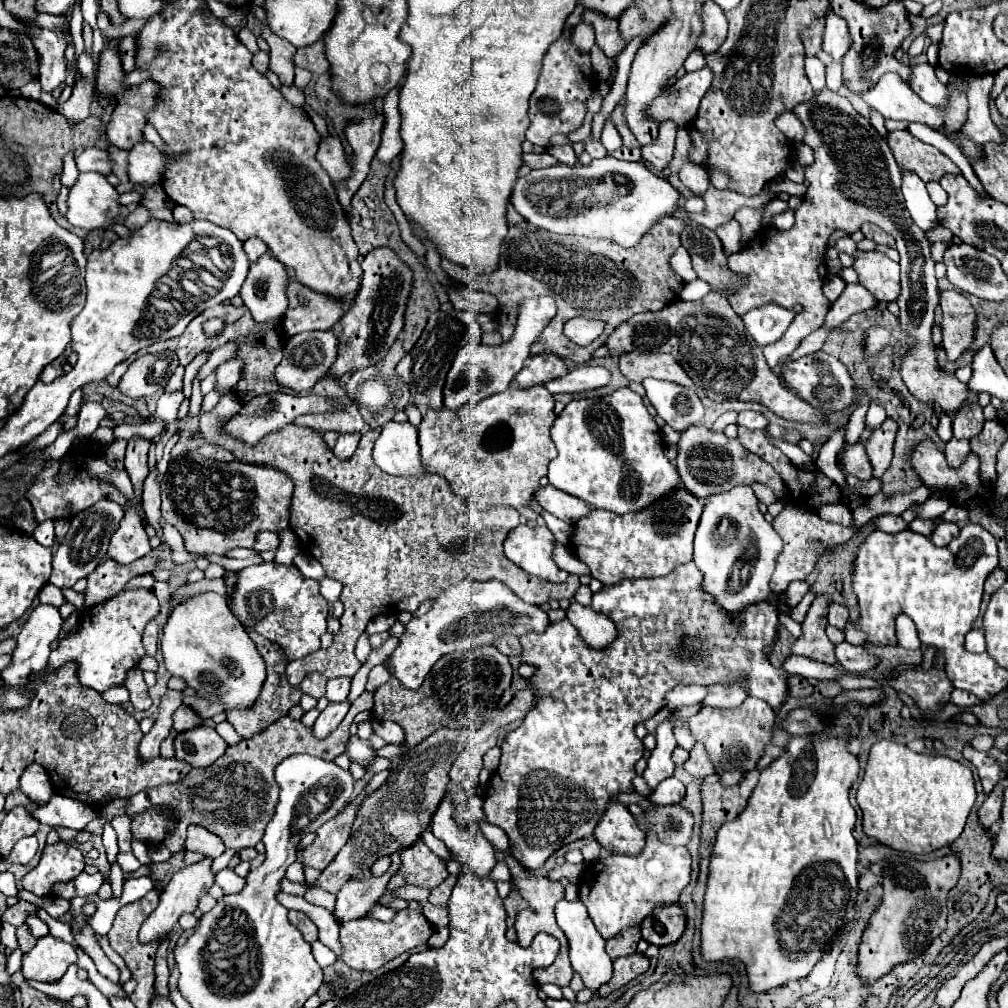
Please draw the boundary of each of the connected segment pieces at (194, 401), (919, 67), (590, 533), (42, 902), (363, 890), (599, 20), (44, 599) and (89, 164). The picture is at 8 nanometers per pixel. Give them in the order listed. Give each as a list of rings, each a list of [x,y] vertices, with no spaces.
[[[194,378],[192,382],[192,396],[190,399],[190,407],[188,414],[195,417],[198,415],[201,404],[202,404],[203,396],[200,392],[200,381],[198,378]]]
[[[916,64],[912,66],[912,76],[910,76],[910,88],[928,104],[940,106],[944,104],[948,90],[946,86],[936,78],[934,68],[930,64]]]
[[[678,488],[670,496],[654,502],[652,506],[648,506],[636,514],[618,516],[618,514],[612,514],[606,510],[592,510],[590,516],[586,516],[574,524],[576,534],[572,538],[572,552],[576,554],[578,560],[582,560],[590,568],[592,578],[598,578],[606,586],[622,582],[626,578],[666,576],[674,568],[692,560],[692,540],[694,540],[694,532],[698,526],[702,508],[704,506],[696,496],[692,496],[686,488]]]
[[[22,888],[18,890],[18,898],[20,898],[20,900],[28,900],[28,902],[45,909],[51,917],[57,920],[71,907],[68,900],[62,898],[42,898],[34,896],[34,894],[30,894],[30,892],[22,890]]]
[[[396,852],[392,856],[392,864],[390,868],[380,876],[380,878],[372,878],[372,880],[348,880],[342,890],[338,892],[338,900],[336,900],[336,918],[340,922],[348,922],[348,920],[356,920],[362,918],[374,904],[376,900],[382,896],[390,876],[398,870],[400,866],[400,852]]]
[[[586,10],[582,20],[590,22],[596,30],[596,44],[604,50],[604,54],[608,58],[616,58],[624,48],[624,38],[620,36],[618,30],[618,20],[616,18],[608,18],[608,16],[600,16],[600,12],[592,12]]]
[[[46,584],[46,586],[40,590],[38,600],[40,600],[40,604],[50,604],[50,606],[56,606],[56,608],[60,608],[60,606],[66,602],[62,590],[58,590],[54,584]]]
[[[86,148],[84,152],[76,154],[76,166],[78,172],[100,172],[100,174],[112,172],[112,162],[108,160],[108,154],[98,148]]]

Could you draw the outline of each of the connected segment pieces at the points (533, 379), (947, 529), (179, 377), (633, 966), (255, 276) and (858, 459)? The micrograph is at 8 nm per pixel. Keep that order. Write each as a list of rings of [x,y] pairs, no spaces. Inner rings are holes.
[[[542,354],[542,356],[530,356],[524,364],[524,368],[516,374],[514,384],[518,388],[532,388],[548,384],[548,380],[556,380],[568,372],[566,362],[554,354]]]
[[[942,522],[942,524],[938,524],[938,528],[936,528],[936,532],[930,536],[930,540],[932,540],[936,546],[948,546],[958,534],[960,534],[958,524]]]
[[[178,366],[166,385],[164,386],[165,392],[174,392],[183,388],[183,378],[185,367]]]
[[[632,954],[632,956],[626,956],[626,958],[620,958],[614,962],[614,976],[608,984],[604,984],[598,992],[598,996],[608,996],[612,994],[614,990],[626,986],[630,980],[634,980],[638,974],[646,972],[650,966],[648,958],[642,956],[642,954]]]
[[[262,254],[248,268],[248,280],[240,288],[240,298],[256,322],[282,320],[288,308],[286,286],[290,276],[272,254]]]
[[[860,442],[846,448],[842,462],[844,462],[844,470],[850,472],[852,476],[856,476],[860,480],[872,478],[872,464],[868,464],[868,454]]]

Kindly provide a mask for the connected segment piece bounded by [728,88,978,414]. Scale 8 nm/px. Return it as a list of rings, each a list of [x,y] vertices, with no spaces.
[[[828,88],[820,94],[816,94],[814,100],[798,104],[794,114],[802,120],[804,128],[806,128],[806,136],[804,142],[808,146],[814,148],[814,164],[806,166],[806,180],[808,180],[808,192],[804,196],[802,206],[796,210],[796,224],[790,230],[778,230],[775,228],[767,229],[763,233],[760,229],[752,239],[751,245],[744,248],[738,254],[728,256],[728,268],[734,274],[744,274],[748,278],[746,286],[738,288],[738,290],[728,290],[728,302],[732,306],[732,310],[736,314],[746,314],[750,308],[762,306],[766,302],[776,302],[784,308],[792,308],[794,304],[802,304],[802,312],[794,318],[794,326],[788,328],[786,336],[782,336],[782,340],[778,344],[770,344],[764,348],[764,356],[768,362],[768,368],[774,370],[774,366],[784,360],[786,356],[790,356],[802,338],[806,338],[810,332],[818,330],[824,322],[826,312],[830,310],[830,302],[822,292],[824,280],[828,276],[828,268],[826,265],[825,254],[827,251],[828,236],[832,234],[832,230],[844,230],[854,234],[856,230],[860,230],[860,226],[864,222],[872,222],[876,226],[880,226],[884,232],[888,232],[894,240],[896,240],[896,248],[900,254],[900,268],[902,268],[902,292],[898,296],[898,306],[900,306],[900,328],[902,332],[908,332],[912,336],[912,342],[908,344],[908,354],[902,358],[900,364],[900,376],[906,384],[906,388],[910,388],[910,392],[922,402],[928,404],[934,410],[942,410],[946,414],[954,414],[958,412],[962,406],[966,404],[978,404],[978,392],[968,390],[968,384],[962,384],[954,374],[944,372],[938,362],[936,362],[936,346],[932,342],[932,326],[934,326],[934,310],[938,306],[938,284],[936,284],[936,276],[934,276],[934,260],[930,254],[930,246],[932,242],[926,238],[926,232],[920,230],[906,206],[904,206],[904,198],[902,198],[902,190],[900,190],[900,180],[902,180],[902,172],[892,156],[892,150],[888,148],[888,144],[878,136],[878,132],[872,128],[870,120],[860,116],[852,104],[848,102],[848,98],[830,92]]]

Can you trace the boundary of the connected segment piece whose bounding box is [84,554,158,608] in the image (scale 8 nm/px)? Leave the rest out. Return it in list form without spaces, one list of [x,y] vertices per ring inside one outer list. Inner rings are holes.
[[[148,554],[134,564],[116,564],[110,558],[106,558],[92,574],[88,574],[88,590],[86,590],[86,606],[100,604],[112,596],[116,596],[124,584],[140,574],[148,574],[154,570],[158,558],[154,554]]]

